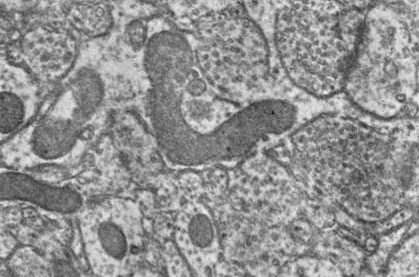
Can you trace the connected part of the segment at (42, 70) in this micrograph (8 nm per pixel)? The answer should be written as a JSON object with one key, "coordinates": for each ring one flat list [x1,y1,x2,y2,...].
{"coordinates":[[46,25,26,29,20,40,23,65,38,81,58,81,70,70,78,43,63,31]]}

